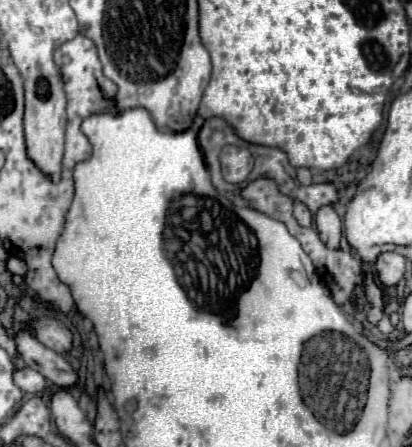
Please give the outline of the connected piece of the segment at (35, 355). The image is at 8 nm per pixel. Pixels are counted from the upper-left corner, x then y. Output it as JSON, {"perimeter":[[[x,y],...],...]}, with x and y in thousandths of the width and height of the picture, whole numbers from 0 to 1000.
{"perimeter":[[[68,738],[44,743],[39,774],[53,810],[68,823],[92,828],[112,850],[121,850],[141,868],[170,868],[189,859],[189,837],[170,819],[170,810],[155,805],[146,792],[126,787],[121,779],[102,774]]]}

